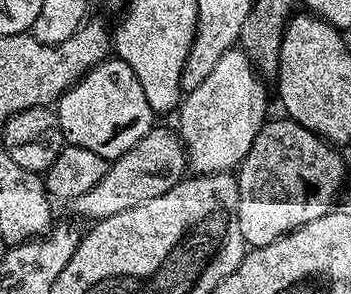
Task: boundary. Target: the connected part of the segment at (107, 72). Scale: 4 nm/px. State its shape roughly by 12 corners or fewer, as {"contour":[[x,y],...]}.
{"contour":[[98,63],[55,110],[68,146],[107,161],[155,125],[139,77]]}

